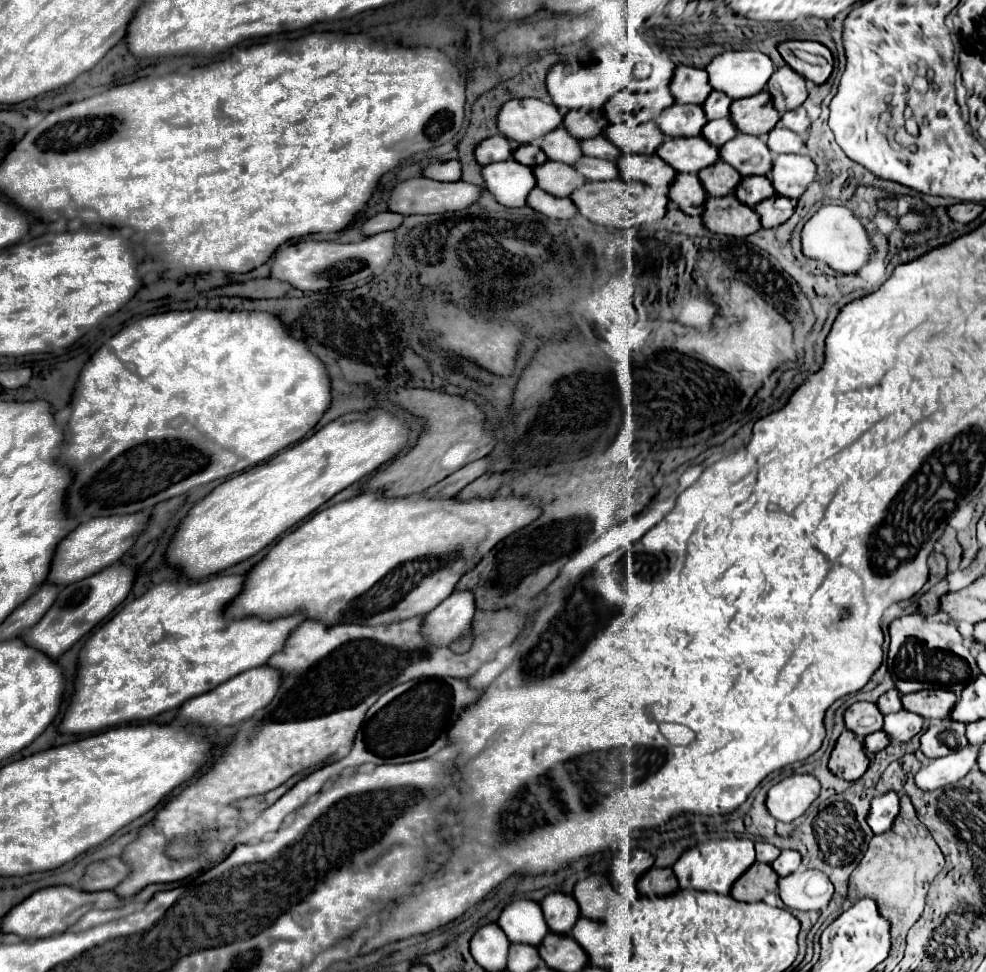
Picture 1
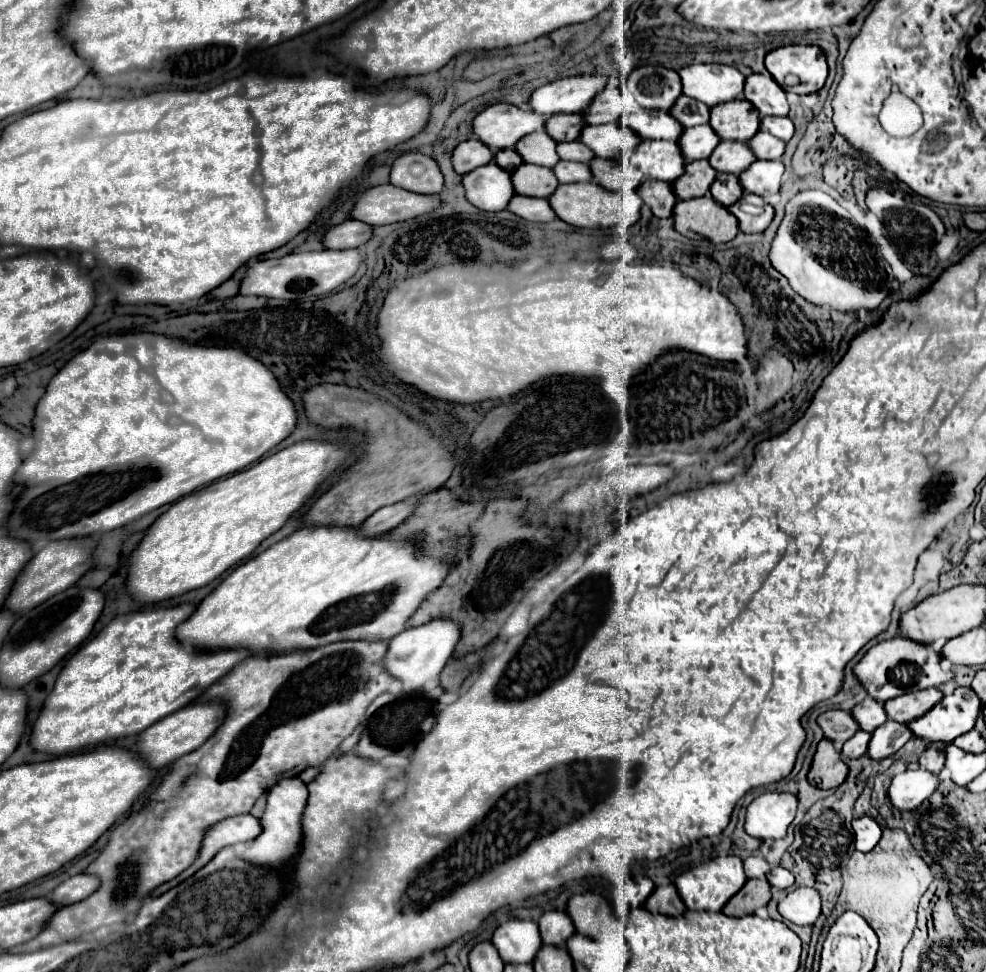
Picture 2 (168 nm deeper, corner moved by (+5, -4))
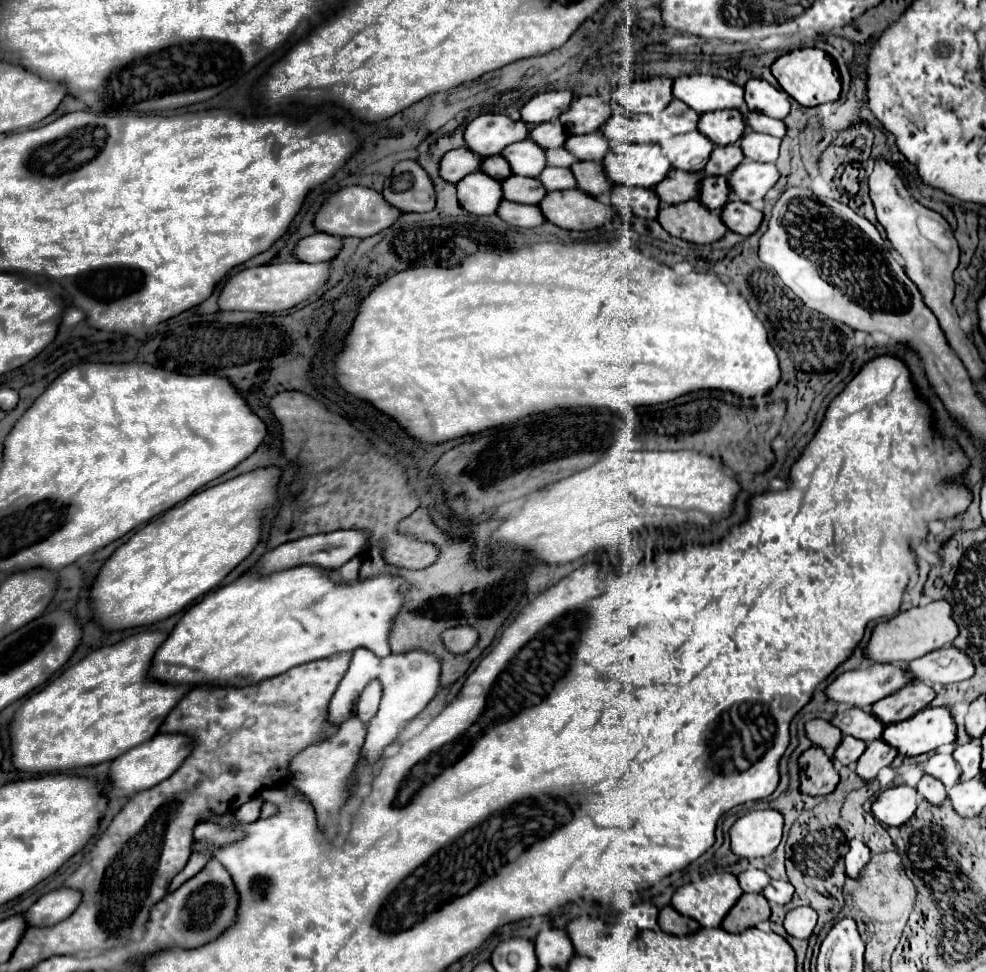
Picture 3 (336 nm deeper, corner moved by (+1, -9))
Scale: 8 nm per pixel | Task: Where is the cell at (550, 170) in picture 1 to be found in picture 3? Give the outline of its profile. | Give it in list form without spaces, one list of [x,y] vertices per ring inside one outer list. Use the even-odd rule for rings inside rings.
[[[509,176],[501,180],[501,190],[505,200],[519,204],[539,204],[545,196],[545,188],[541,188],[541,182],[537,178],[525,176]]]

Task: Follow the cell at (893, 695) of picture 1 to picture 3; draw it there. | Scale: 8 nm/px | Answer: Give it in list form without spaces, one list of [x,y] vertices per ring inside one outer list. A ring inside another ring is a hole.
[[[837,708],[835,716],[829,722],[837,726],[841,734],[859,738],[865,744],[881,738],[881,728],[885,728],[875,716],[871,716],[871,712],[859,708]]]

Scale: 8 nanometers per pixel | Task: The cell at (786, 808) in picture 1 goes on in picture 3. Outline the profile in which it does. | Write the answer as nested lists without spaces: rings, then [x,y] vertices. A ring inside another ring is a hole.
[[[753,810],[731,826],[731,850],[739,858],[763,858],[777,848],[781,834],[783,816],[777,810]]]

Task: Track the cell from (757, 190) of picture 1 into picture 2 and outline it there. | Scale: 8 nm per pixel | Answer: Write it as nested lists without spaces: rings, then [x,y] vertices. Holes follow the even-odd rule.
[[[719,173],[717,183],[713,183],[713,187],[711,187],[711,195],[713,195],[713,199],[717,199],[717,203],[731,207],[733,203],[737,203],[743,197],[743,185],[737,175]]]

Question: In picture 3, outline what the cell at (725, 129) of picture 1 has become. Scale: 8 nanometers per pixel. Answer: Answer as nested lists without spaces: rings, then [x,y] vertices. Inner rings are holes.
[[[689,132],[671,138],[667,158],[671,166],[677,170],[685,170],[691,174],[705,174],[705,164],[713,148],[715,148],[713,142],[701,136],[701,132]]]

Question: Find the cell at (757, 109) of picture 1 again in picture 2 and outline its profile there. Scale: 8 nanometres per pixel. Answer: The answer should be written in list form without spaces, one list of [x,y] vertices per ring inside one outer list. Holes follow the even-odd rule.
[[[735,99],[711,107],[709,123],[721,139],[749,141],[761,127],[761,115],[747,99]]]

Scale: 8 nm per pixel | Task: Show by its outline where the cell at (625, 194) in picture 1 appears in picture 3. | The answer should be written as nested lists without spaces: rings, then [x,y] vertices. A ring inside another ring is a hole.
[[[577,188],[547,192],[539,208],[545,220],[565,230],[593,230],[603,226],[609,218],[607,204]]]

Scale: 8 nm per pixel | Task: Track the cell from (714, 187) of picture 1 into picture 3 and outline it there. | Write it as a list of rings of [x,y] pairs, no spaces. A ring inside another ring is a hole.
[[[671,170],[665,180],[661,180],[653,190],[657,198],[663,204],[679,204],[685,200],[693,200],[699,194],[699,176],[681,172],[681,170]]]

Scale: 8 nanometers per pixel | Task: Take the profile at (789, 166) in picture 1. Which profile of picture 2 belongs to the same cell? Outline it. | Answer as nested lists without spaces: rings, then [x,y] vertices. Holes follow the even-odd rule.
[[[755,161],[749,171],[741,173],[739,179],[745,187],[745,193],[757,193],[761,197],[777,195],[781,191],[785,165],[783,161]]]

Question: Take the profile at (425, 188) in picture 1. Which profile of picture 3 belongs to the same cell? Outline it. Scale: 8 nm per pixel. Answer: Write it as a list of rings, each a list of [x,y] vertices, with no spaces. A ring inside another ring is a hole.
[[[345,186],[323,202],[323,206],[315,214],[313,226],[317,232],[325,232],[331,236],[367,238],[367,236],[373,236],[373,234],[389,228],[397,220],[399,214],[401,212],[397,212],[397,208],[389,208],[385,204],[385,200],[379,192],[365,188],[365,186]]]

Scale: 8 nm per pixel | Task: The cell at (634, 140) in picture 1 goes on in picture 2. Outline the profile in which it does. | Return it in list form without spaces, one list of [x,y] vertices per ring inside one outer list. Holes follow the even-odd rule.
[[[595,125],[585,127],[581,137],[583,143],[601,159],[619,159],[623,153],[633,153],[639,145],[639,135],[617,125]]]

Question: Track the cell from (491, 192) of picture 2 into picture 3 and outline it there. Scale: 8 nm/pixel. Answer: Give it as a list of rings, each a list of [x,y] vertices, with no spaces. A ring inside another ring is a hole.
[[[471,172],[461,182],[457,182],[457,198],[463,210],[485,216],[495,214],[501,196],[501,184],[483,172]]]

